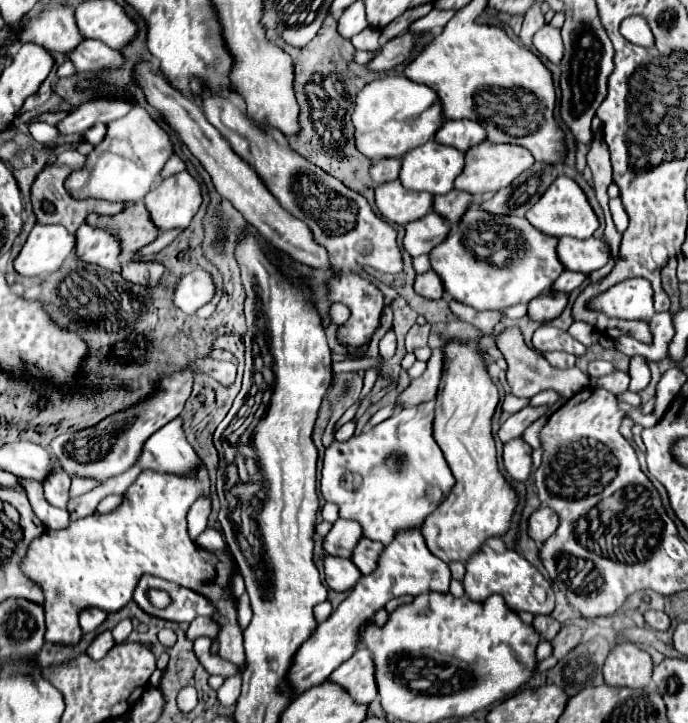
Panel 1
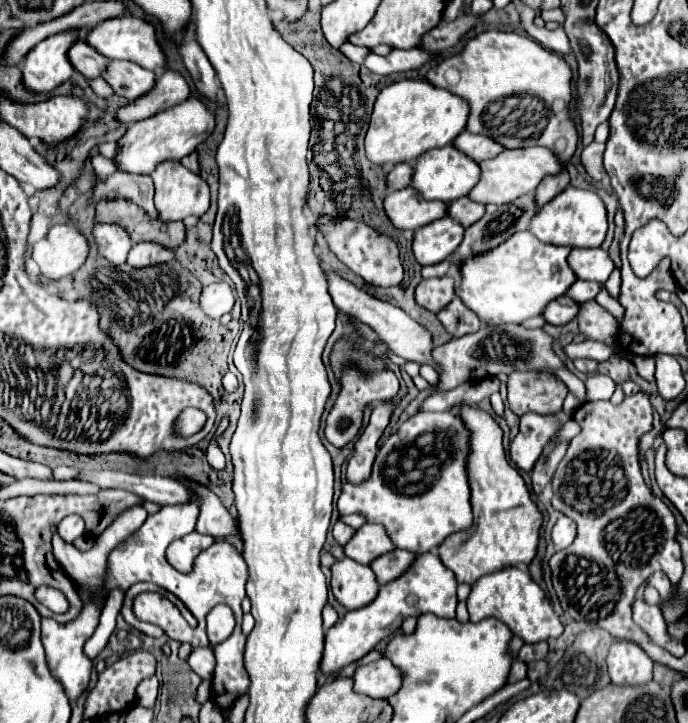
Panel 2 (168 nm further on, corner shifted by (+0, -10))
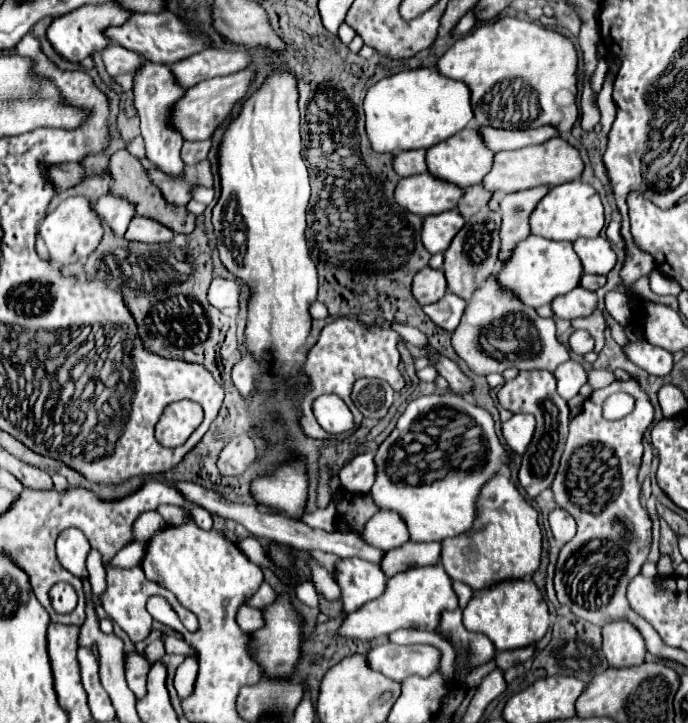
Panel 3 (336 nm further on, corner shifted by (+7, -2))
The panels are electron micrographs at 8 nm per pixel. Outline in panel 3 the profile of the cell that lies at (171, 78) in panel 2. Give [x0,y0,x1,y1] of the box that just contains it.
[172,50,250,90]

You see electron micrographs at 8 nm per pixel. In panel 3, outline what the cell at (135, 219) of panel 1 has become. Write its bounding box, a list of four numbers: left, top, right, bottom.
[110,150,196,234]

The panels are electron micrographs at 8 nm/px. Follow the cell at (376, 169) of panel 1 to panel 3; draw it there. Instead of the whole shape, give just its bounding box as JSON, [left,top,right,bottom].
[392,150,426,176]

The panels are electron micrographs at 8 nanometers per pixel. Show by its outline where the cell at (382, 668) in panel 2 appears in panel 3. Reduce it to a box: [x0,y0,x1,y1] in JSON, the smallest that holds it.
[368,642,440,682]

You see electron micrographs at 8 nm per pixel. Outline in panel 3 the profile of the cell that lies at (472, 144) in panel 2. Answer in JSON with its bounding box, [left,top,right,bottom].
[478,126,558,152]

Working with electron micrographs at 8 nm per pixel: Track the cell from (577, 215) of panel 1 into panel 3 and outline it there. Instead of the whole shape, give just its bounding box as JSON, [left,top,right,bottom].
[530,180,604,240]

